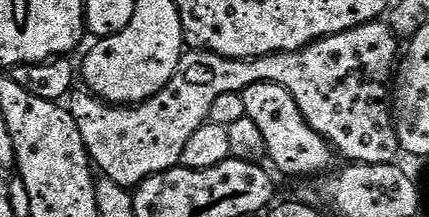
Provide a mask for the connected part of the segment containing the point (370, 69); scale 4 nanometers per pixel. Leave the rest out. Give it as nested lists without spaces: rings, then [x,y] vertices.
[[[377,19],[362,27],[324,37],[304,49],[255,57],[252,61],[238,61],[217,53],[188,51],[180,58],[180,66],[176,68],[170,83],[166,83],[166,87],[149,101],[143,101],[140,105],[109,105],[95,93],[76,91],[71,94],[70,108],[74,123],[78,123],[78,131],[82,131],[82,143],[86,143],[86,151],[92,158],[93,166],[99,172],[101,169],[104,172],[101,174],[107,180],[129,191],[135,190],[146,179],[180,165],[186,143],[190,143],[190,137],[198,131],[198,127],[208,121],[214,99],[227,93],[243,93],[246,87],[254,87],[254,83],[274,83],[285,89],[294,103],[298,103],[306,123],[310,123],[313,131],[322,135],[339,156],[341,153],[345,162],[390,165],[402,153],[394,116],[394,82],[401,57],[401,38],[387,23]]]

